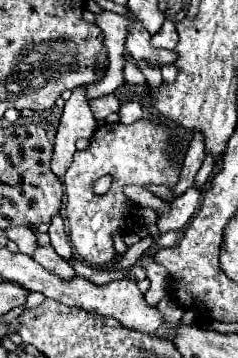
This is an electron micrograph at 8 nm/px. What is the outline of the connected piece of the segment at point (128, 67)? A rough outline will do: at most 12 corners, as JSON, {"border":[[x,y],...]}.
{"border":[[129,62],[123,66],[125,82],[143,84],[145,76]]}

